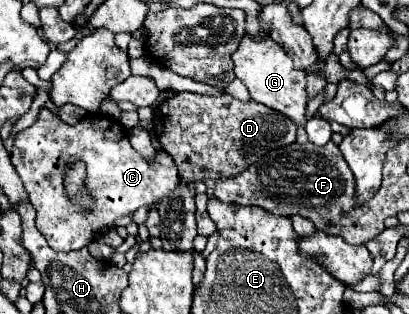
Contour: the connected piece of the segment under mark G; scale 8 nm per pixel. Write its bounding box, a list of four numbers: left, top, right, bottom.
[233,37,307,126]

